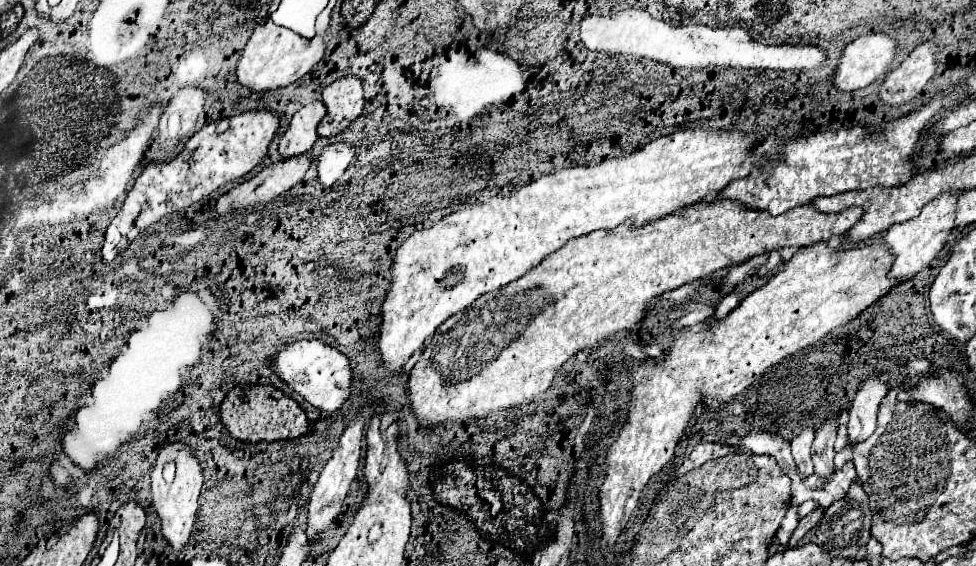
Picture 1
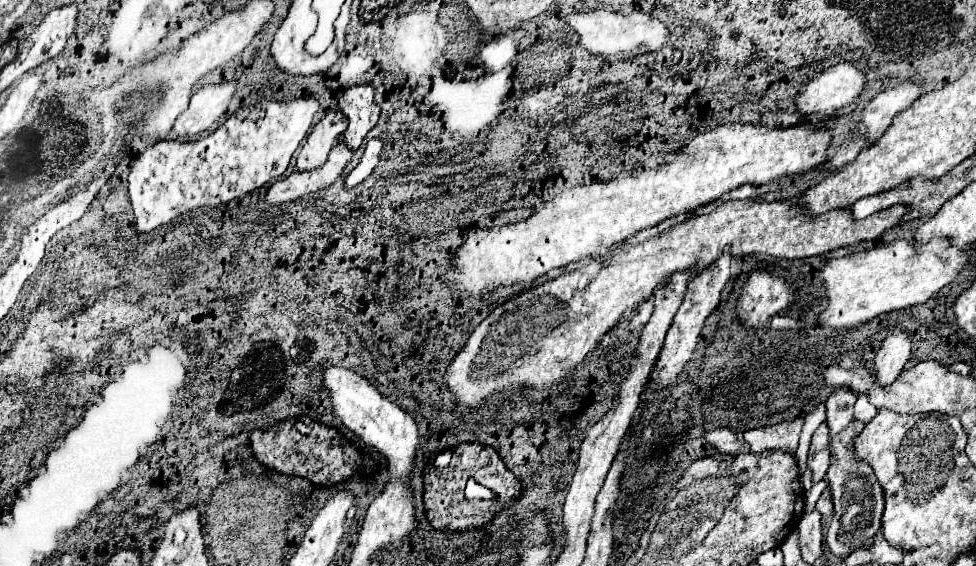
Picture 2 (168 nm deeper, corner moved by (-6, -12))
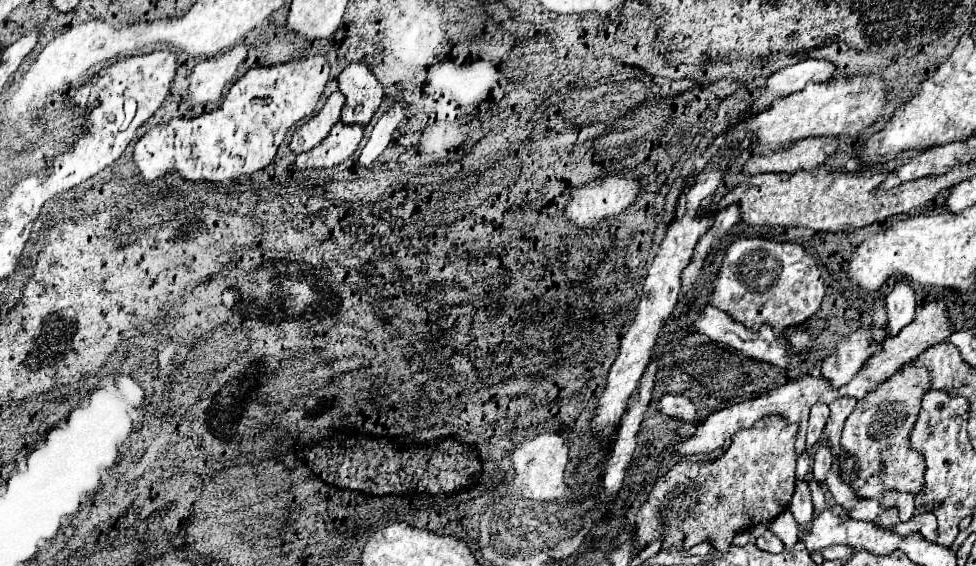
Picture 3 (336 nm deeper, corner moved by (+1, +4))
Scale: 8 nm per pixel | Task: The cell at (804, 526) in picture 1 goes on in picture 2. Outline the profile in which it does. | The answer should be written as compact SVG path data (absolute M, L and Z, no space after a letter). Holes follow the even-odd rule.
M829 488L821 494L821 498L817 500L817 504L815 504L815 510L825 518L825 516L831 516L833 514L833 504L831 504L831 492L829 492Z

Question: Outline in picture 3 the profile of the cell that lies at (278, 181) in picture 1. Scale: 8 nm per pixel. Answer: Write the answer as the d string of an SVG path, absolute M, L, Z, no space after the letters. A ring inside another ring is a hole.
M338 122L338 124L334 124L334 128L326 136L326 140L322 140L322 144L318 144L316 148L312 148L306 154L298 154L294 168L336 166L336 164L348 160L356 152L362 136L364 136L364 128L360 124Z

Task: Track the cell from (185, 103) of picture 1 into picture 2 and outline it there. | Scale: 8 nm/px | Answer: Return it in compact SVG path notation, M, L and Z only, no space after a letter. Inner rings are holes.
M235 82L213 84L197 90L191 96L189 108L177 118L173 126L175 136L183 140L193 140L199 138L203 132L207 132L227 110L233 92L235 92Z

